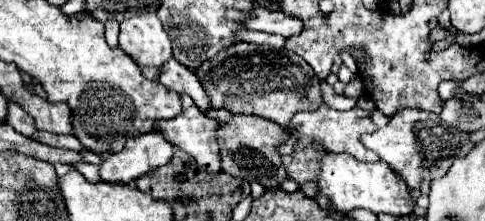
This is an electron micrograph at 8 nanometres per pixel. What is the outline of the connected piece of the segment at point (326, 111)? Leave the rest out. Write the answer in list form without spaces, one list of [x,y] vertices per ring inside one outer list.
[[[319,106],[315,112],[299,112],[293,116],[293,134],[291,138],[281,146],[281,154],[293,154],[299,138],[303,136],[313,136],[317,138],[329,152],[345,152],[357,160],[363,160],[363,162],[377,162],[379,156],[371,150],[365,150],[365,146],[361,144],[361,136],[363,134],[371,134],[375,132],[375,124],[371,120],[371,114],[367,110],[361,110],[361,108],[353,108],[353,110],[347,110],[347,112],[339,112],[335,108],[329,108],[329,106]]]

